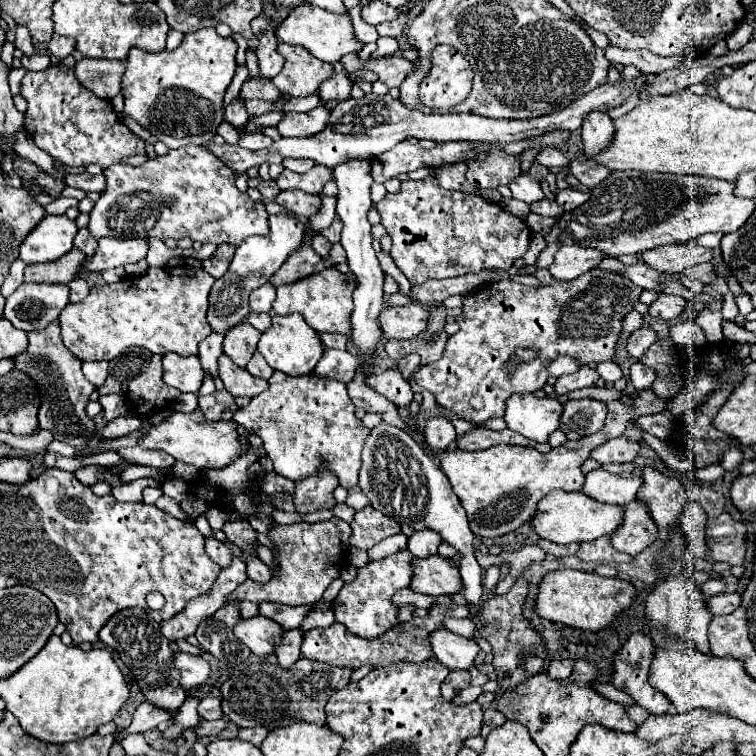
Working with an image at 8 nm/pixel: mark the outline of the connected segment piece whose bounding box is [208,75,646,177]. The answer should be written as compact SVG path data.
M642 75L634 83L624 83L620 81L618 85L604 83L596 87L592 93L586 93L584 97L572 101L566 109L554 111L544 117L536 119L488 119L472 113L460 113L460 115L440 115L440 113L422 113L422 111L412 111L404 107L400 101L392 99L390 95L364 95L362 99L348 99L344 103L338 103L336 109L332 109L328 127L312 137L300 137L300 139L290 139L282 137L278 139L272 147L262 149L262 151L248 151L240 149L240 145L210 145L208 151L214 153L232 173L238 177L250 167L260 167L262 163L282 163L288 157L308 157L314 159L320 165L326 165L334 169L336 165L344 161L354 161L354 159L374 159L376 155L392 149L396 143L404 141L406 137L416 137L416 139L434 139L434 141L480 141L480 143L514 143L514 141L524 141L532 137L540 137L544 133L552 131L574 131L582 125L584 117L590 111L606 111L608 107L616 107L624 103L632 89L636 85L642 85L646 81L646 75Z

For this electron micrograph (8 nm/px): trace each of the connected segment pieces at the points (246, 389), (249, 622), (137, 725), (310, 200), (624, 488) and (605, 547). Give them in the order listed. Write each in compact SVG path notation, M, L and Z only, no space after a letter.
M220 355L218 365L220 365L220 379L222 379L226 391L232 393L234 397L236 395L256 397L258 393L262 393L268 387L268 381L250 375L244 367L234 365L226 355Z
M252 617L252 619L242 619L236 627L234 627L234 635L254 653L260 657L266 657L270 653L274 653L274 649L278 647L280 639L282 639L284 629L268 619L268 617Z
M144 701L144 703L134 711L134 717L132 717L130 727L122 729L118 737L124 739L124 737L128 737L128 735L132 735L132 733L146 733L146 731L154 729L156 725L160 725L162 721L170 721L170 719L172 719L172 717L170 717L168 711L156 709L152 703Z
M280 191L280 195L276 197L276 203L280 203L282 207L286 207L288 211L294 211L296 215L302 217L312 217L320 211L320 195L312 195L312 193L304 193L304 191Z
M596 469L586 475L586 483L582 491L588 497L594 497L604 503L626 505L636 499L642 485L644 485L642 475L636 471L622 471L614 475L604 469Z
M600 537L596 541L582 543L576 555L582 561L592 561L592 563L628 563L632 561L630 555L624 555L612 547L610 537Z

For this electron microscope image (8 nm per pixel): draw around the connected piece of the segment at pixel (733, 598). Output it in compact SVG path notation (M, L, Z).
M720 593L710 599L706 599L706 609L712 615L728 615L740 605L740 595L738 593Z

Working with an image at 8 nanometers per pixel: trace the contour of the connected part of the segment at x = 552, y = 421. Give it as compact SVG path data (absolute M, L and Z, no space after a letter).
M512 395L506 401L504 421L508 429L546 443L548 437L560 427L564 405L556 397L538 399L534 395Z

